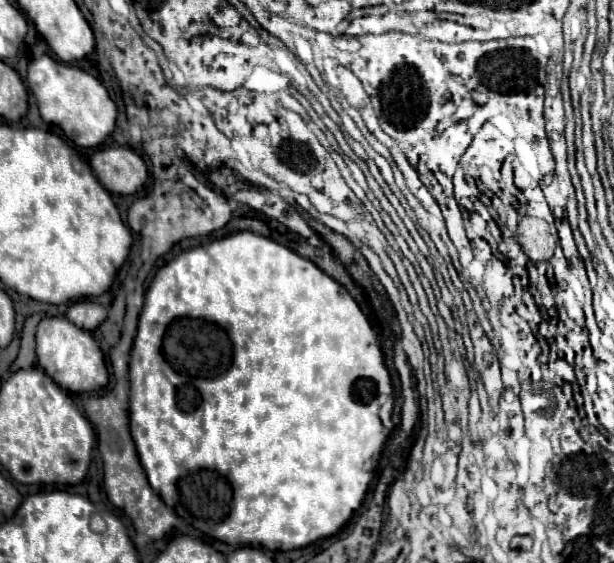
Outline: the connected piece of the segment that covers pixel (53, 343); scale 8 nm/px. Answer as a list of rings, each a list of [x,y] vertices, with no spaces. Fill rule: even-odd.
[[[53,316],[43,318],[37,326],[37,360],[39,366],[55,380],[57,386],[61,386],[67,392],[79,394],[79,392],[93,392],[107,384],[109,374],[105,368],[103,352],[95,338],[73,326],[65,316]]]

